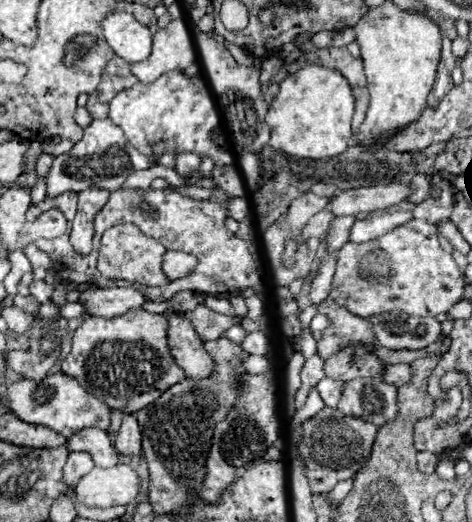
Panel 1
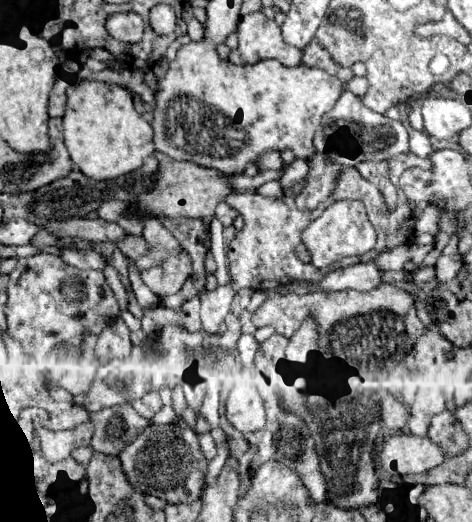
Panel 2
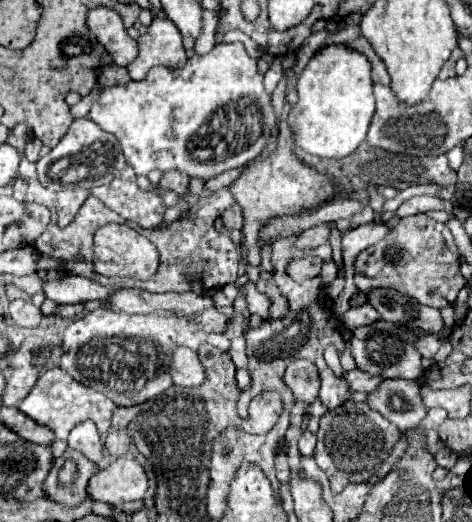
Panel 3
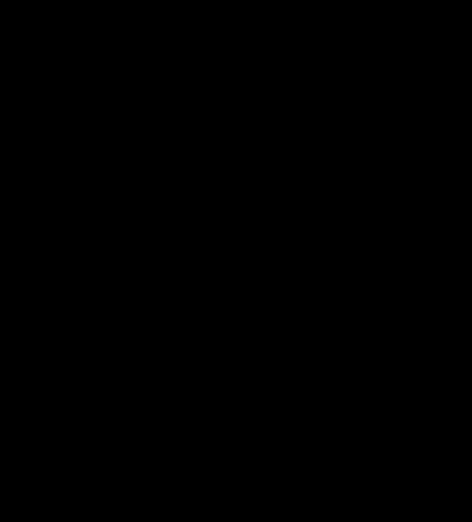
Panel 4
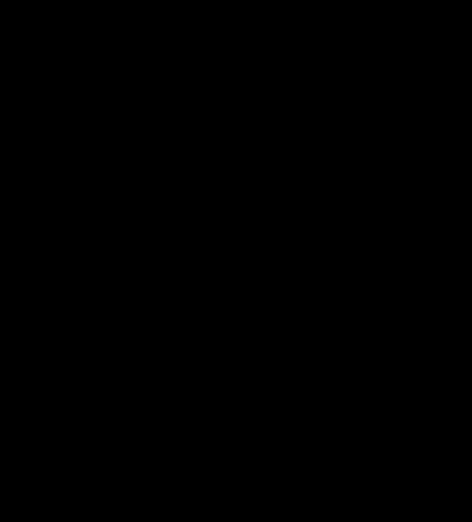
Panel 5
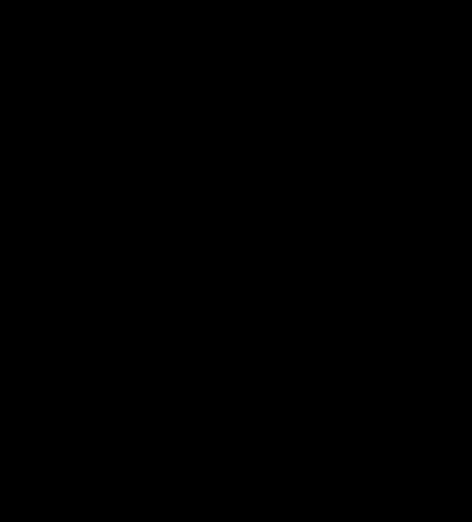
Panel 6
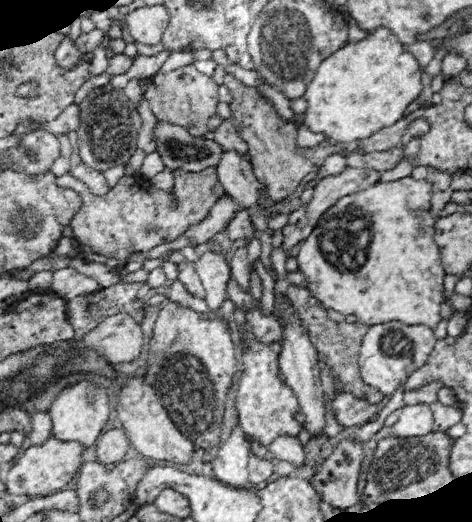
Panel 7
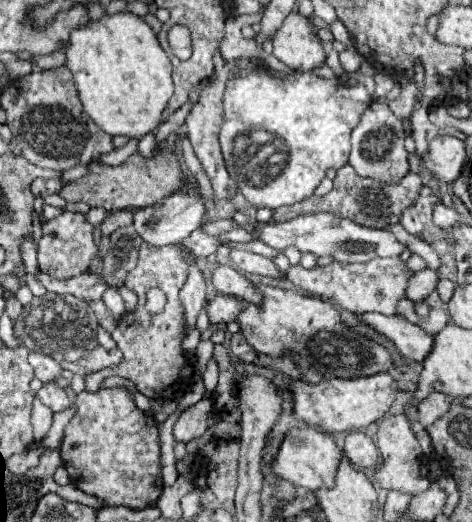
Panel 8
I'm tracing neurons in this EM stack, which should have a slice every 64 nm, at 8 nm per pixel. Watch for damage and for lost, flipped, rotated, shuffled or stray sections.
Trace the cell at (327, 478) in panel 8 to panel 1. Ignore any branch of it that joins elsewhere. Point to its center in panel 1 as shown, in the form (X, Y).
(113, 487)

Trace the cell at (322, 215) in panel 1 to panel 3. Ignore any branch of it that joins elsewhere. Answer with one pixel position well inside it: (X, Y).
(317, 235)

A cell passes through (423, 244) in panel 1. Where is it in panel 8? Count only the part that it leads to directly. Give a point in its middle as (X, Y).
(68, 245)

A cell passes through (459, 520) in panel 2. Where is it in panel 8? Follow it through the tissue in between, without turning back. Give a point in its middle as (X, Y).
(351, 507)

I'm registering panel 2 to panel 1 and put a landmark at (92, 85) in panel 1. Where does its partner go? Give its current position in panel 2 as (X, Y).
(348, 60)

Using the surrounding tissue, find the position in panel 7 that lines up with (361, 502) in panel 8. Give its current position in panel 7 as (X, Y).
(61, 469)

